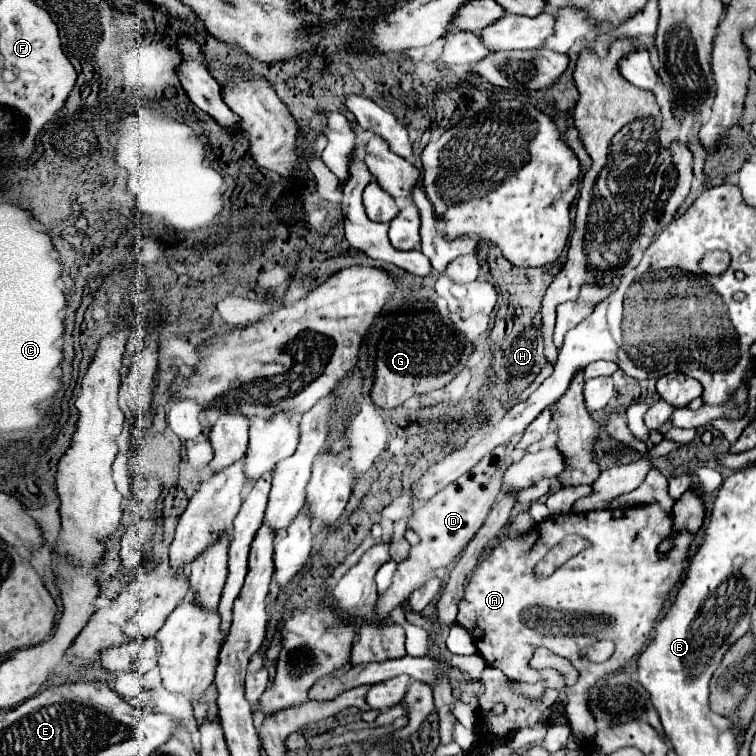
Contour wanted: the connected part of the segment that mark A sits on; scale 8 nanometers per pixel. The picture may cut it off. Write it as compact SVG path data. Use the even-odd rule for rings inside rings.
M658 505L550 515L546 521L534 525L528 533L516 539L508 537L500 541L480 561L474 575L468 579L464 587L464 597L458 603L456 623L470 633L478 653L490 667L500 669L510 679L516 679L522 683L542 683L546 689L560 691L566 699L566 717L570 721L574 735L586 741L596 731L596 721L586 707L586 691L598 681L598 677L604 677L606 673L612 673L624 667L640 649L646 647L668 593L672 591L676 581L682 577L684 561L688 557L688 549L694 537L688 531L678 533L676 537L672 537L674 539L672 551L668 555L658 555L658 543L666 537L672 537L672 515L662 511ZM568 535L580 535L588 539L590 547L582 549L576 557L568 559L550 577L536 577L534 575L536 563L548 553L550 547L558 545ZM598 639L612 639L616 643L614 655L608 661L598 665L582 661L580 649ZM538 647L546 647L552 653L572 661L572 665L580 671L578 683L572 687L566 687L562 675L554 669L532 671L528 663Z

